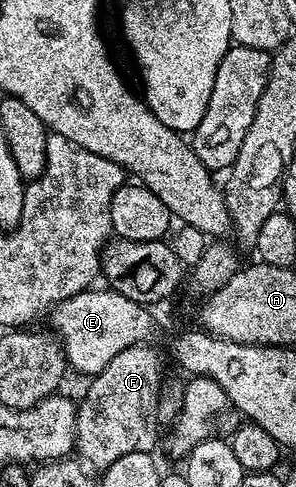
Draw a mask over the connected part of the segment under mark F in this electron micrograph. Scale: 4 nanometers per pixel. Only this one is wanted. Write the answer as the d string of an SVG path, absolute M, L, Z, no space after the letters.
M140 345L117 353L101 373L93 376L75 412L75 446L84 464L104 469L127 453L156 450L155 438L161 432L157 405L162 371L158 353L151 345Z

